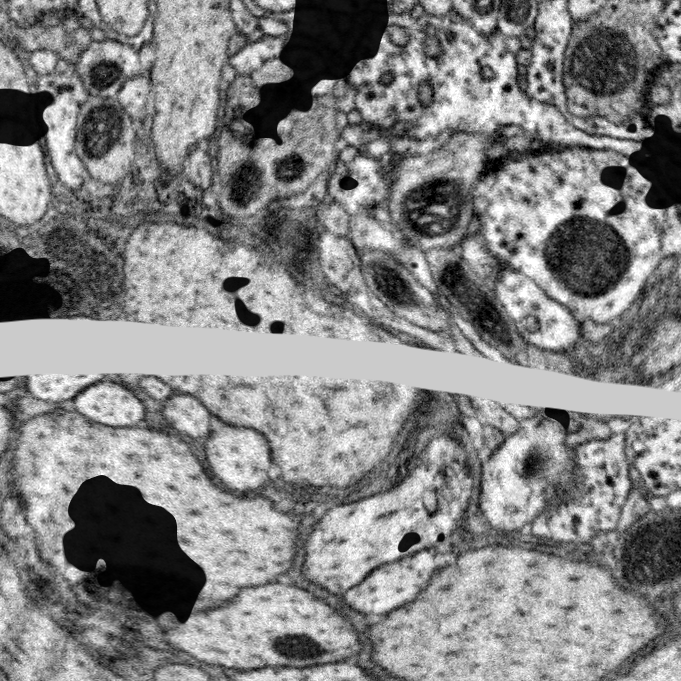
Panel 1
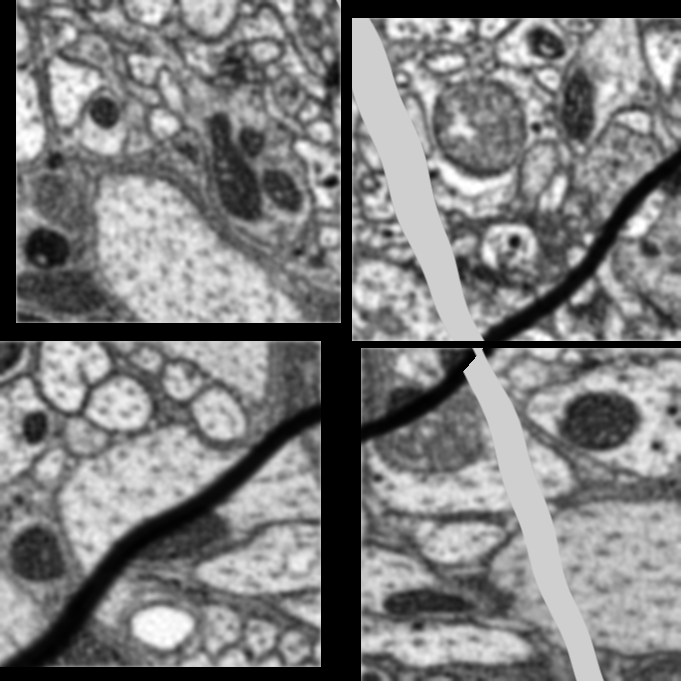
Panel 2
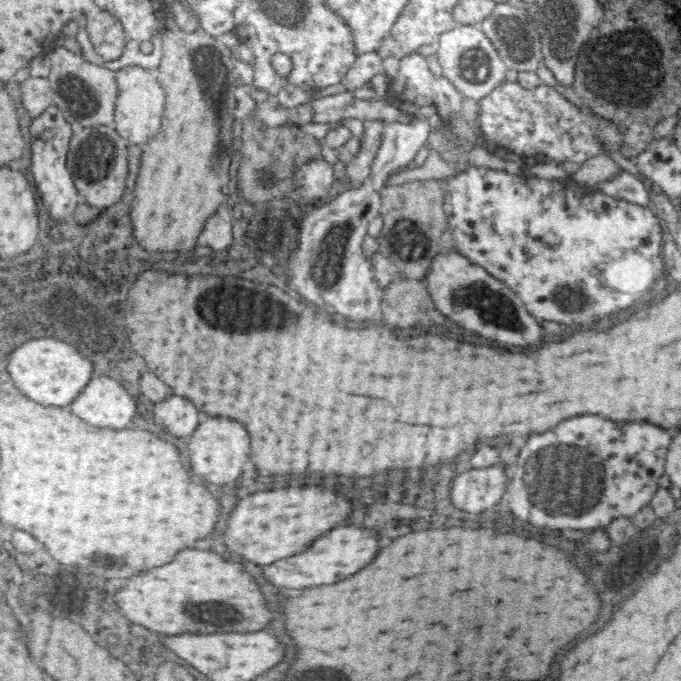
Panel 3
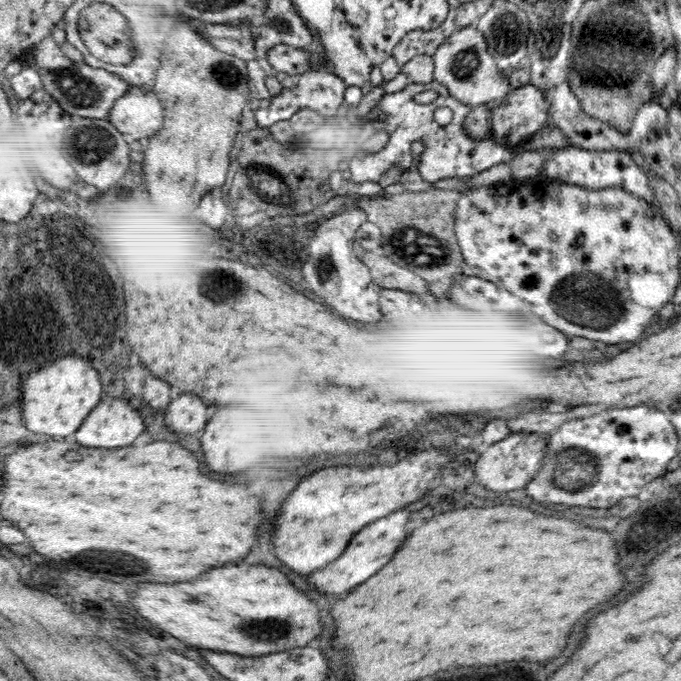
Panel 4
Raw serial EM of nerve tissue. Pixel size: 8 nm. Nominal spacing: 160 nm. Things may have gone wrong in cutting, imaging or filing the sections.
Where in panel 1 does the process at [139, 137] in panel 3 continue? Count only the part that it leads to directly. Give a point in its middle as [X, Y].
[134, 94]

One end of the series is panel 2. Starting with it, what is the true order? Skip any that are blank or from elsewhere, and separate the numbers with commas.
2, 1, 4, 3

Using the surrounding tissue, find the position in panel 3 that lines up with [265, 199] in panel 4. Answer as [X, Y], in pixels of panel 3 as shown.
[264, 193]

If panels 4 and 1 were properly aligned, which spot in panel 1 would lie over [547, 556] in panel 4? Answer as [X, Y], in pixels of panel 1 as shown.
[542, 609]

